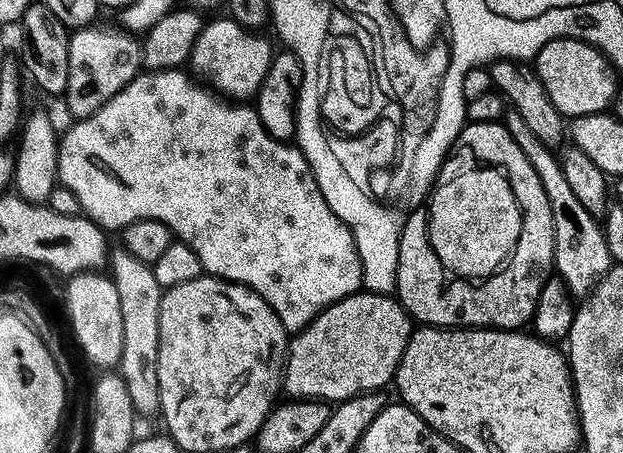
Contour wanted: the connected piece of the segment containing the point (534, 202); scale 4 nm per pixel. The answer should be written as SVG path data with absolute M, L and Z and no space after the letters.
M499 121L471 122L460 131L459 141L468 145L472 154L477 154L481 163L497 167L507 174L514 188L514 196L522 212L522 232L518 236L518 244L512 249L512 255L503 267L491 274L489 278L472 281L467 278L450 276L444 265L438 260L434 248L428 239L428 215L423 209L416 210L405 217L400 231L400 247L398 248L398 280L394 291L401 306L417 323L437 328L520 328L531 319L536 310L536 302L540 299L540 290L550 276L554 266L556 241L554 240L554 224L550 204L546 200L546 192L542 188L542 180L538 180L538 172L526 160L522 148L510 136L510 132Z

